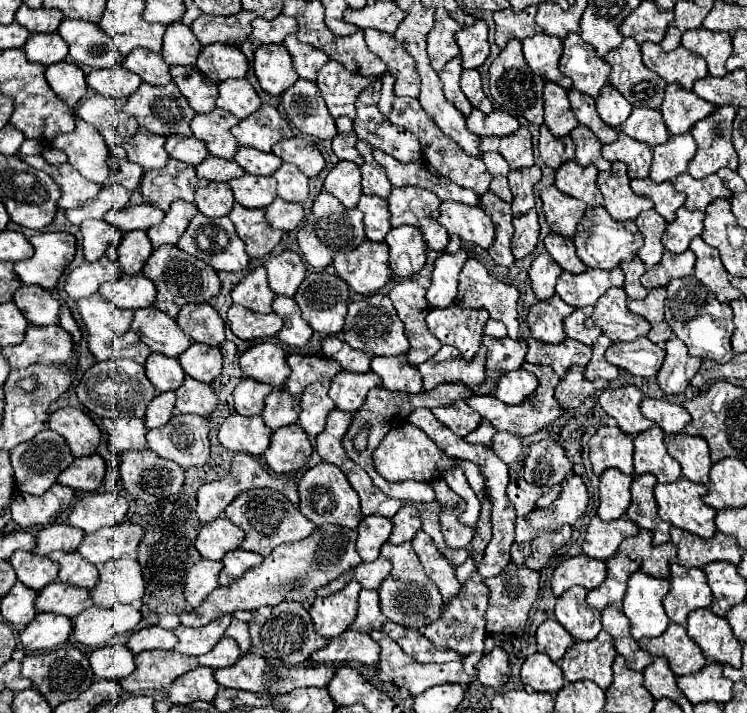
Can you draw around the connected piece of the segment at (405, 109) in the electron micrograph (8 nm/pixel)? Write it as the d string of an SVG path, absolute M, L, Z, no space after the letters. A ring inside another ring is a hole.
M395 99L393 101L393 109L389 113L389 121L397 127L403 127L407 131L411 131L413 135L417 135L417 139L421 141L421 153L425 157L427 163L431 163L443 177L447 177L449 181L467 187L467 189L475 189L479 195L489 191L491 185L491 175L485 167L485 163L481 159L473 159L469 155L465 155L465 151L461 151L457 147L457 143L453 139L449 139L435 123L433 117L421 107L419 99Z

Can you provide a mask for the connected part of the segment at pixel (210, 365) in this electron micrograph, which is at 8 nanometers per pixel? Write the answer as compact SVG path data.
M191 343L185 353L179 355L179 363L185 373L201 383L213 383L223 367L223 355L217 347L203 343Z

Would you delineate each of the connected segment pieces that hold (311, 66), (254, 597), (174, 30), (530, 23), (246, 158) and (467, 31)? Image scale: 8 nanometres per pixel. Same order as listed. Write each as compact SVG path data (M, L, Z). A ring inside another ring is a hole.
M287 35L285 41L283 41L283 45L291 53L295 69L297 69L297 73L299 73L301 79L315 81L317 79L317 71L329 61L327 53L323 53L323 51L311 47L311 45L299 43L295 35Z
M329 525L329 527L321 527L321 529L317 527L303 541L279 545L271 551L271 555L267 555L263 559L263 563L259 563L259 565L251 567L249 571L245 571L231 585L213 589L207 595L207 599L195 611L183 613L179 617L181 625L185 625L185 627L203 627L203 625L219 619L221 615L235 613L239 609L257 611L259 607L265 607L265 605L275 607L283 601L299 601L299 603L303 603L305 599L313 601L315 591L319 587L331 583L333 579L337 579L339 575L343 575L345 571L351 571L353 567L357 567L361 563L361 557L355 551L355 539L357 539L355 529Z
M181 21L167 25L161 51L161 57L167 65L195 65L199 51L201 43L187 25Z
M527 7L521 13L515 13L513 9L503 9L495 11L495 43L503 49L511 39L523 41L525 37L533 37L537 33L537 23L535 23L537 7Z
M241 147L235 161L251 175L273 175L281 167L281 159L275 153L265 153L249 147Z
M477 21L473 27L465 27L455 35L455 41L461 49L463 69L477 69L489 57L489 41L487 41L487 25L485 21Z

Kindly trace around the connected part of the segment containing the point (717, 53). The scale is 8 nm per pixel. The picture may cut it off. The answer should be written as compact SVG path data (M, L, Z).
M705 27L695 31L685 31L681 45L695 55L701 55L709 65L709 75L723 77L727 75L725 61L731 55L731 35L709 31Z

